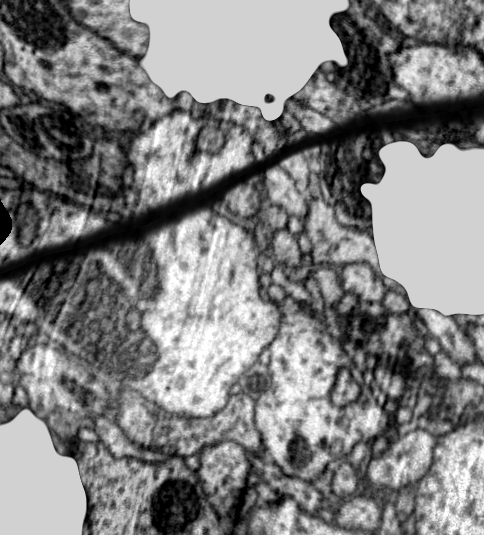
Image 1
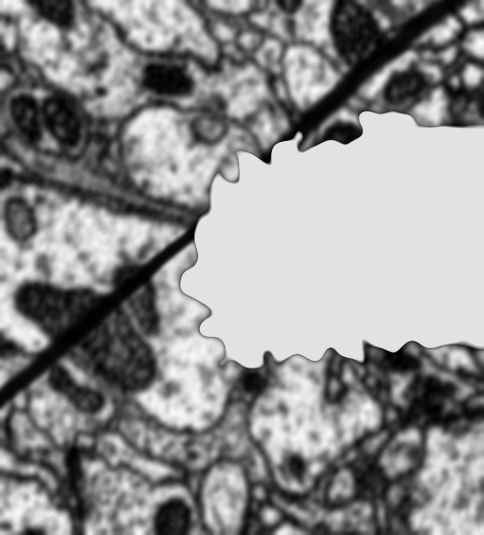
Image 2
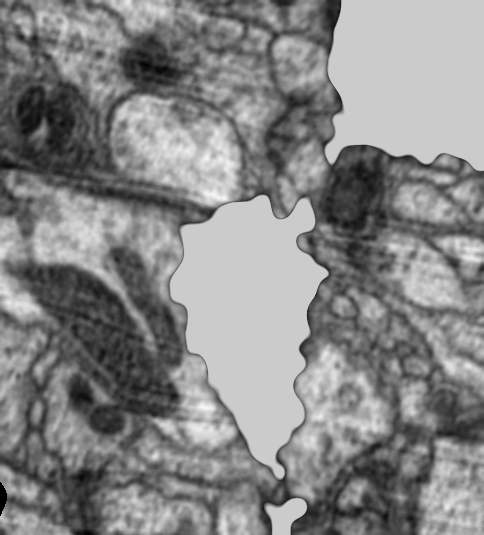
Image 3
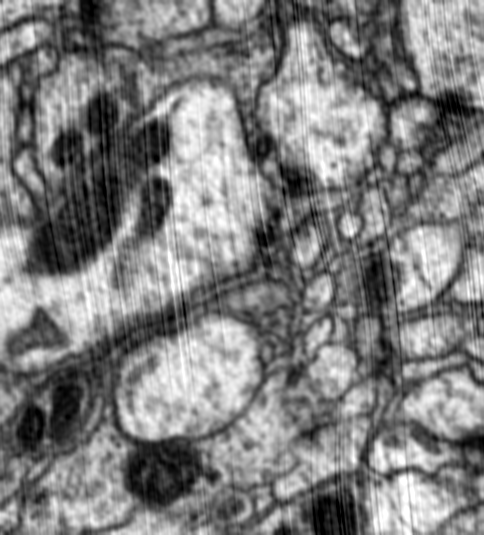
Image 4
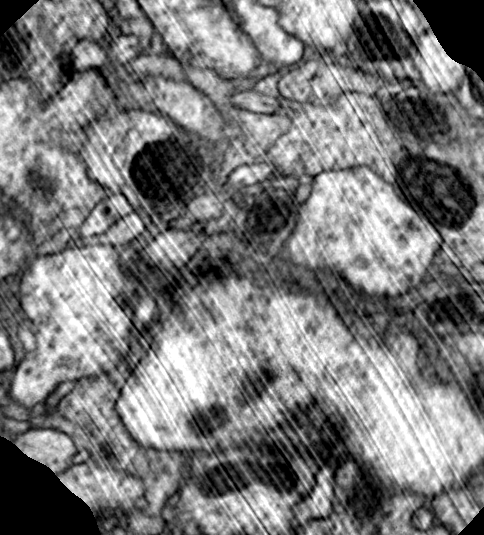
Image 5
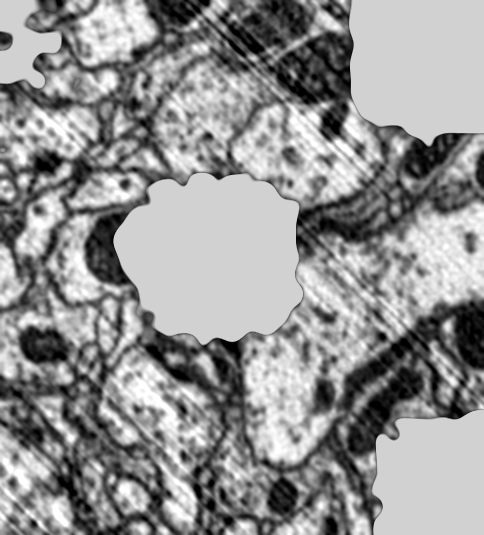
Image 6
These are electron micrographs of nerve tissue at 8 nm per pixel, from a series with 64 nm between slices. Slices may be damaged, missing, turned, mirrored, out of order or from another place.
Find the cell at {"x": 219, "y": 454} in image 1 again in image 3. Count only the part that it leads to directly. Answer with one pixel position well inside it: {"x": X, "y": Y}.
{"x": 240, "y": 526}

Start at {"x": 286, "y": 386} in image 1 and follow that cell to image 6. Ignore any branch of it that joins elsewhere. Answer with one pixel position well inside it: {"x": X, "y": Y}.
{"x": 172, "y": 415}

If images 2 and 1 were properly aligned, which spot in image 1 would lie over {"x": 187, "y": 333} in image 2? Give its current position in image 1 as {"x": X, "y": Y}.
{"x": 194, "y": 329}

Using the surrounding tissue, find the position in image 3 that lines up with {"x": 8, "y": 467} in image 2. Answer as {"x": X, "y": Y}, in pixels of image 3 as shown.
{"x": 13, "y": 490}

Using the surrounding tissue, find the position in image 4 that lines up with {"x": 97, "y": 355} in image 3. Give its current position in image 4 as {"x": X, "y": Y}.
{"x": 81, "y": 189}

